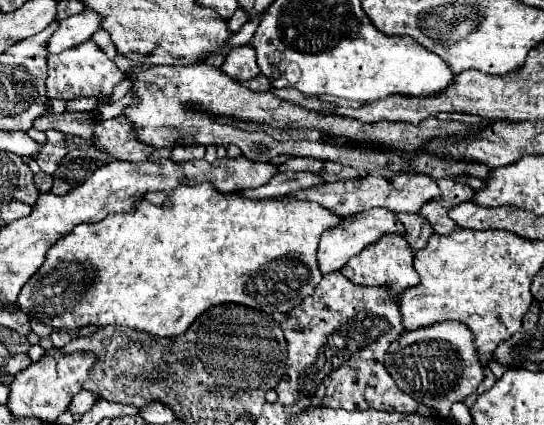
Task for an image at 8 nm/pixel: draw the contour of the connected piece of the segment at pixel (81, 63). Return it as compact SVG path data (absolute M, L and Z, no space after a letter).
M92 40L68 48L60 54L48 56L48 78L46 78L48 98L62 98L62 100L74 100L82 96L108 98L112 94L112 88L122 80L124 80L124 72L112 60L108 60L104 50L98 48Z

